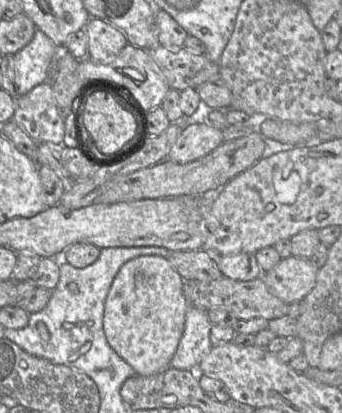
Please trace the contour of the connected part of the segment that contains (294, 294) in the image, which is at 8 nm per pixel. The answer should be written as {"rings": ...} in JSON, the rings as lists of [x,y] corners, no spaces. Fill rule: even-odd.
{"rings":[[[290,256],[283,258],[271,270],[263,272],[262,280],[269,291],[285,302],[291,304],[294,301],[303,300],[314,288],[318,269],[309,258]]]}

